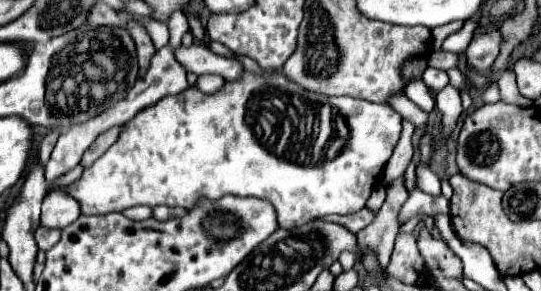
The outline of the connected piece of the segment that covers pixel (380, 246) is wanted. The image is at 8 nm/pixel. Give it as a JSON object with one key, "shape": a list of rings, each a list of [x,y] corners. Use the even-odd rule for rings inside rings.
{"shape":[[[402,179],[392,181],[388,185],[386,203],[382,205],[374,221],[356,235],[360,247],[370,247],[376,253],[380,273],[386,271],[386,265],[392,253],[392,245],[394,245],[394,237],[398,233],[398,213],[406,199],[408,199],[408,191],[404,187],[404,181]]]}

